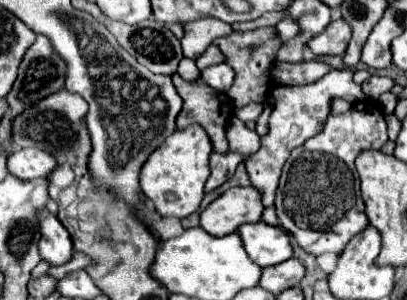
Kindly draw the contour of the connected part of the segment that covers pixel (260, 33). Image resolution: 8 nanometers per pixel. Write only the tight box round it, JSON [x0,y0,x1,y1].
[212,28,280,108]

